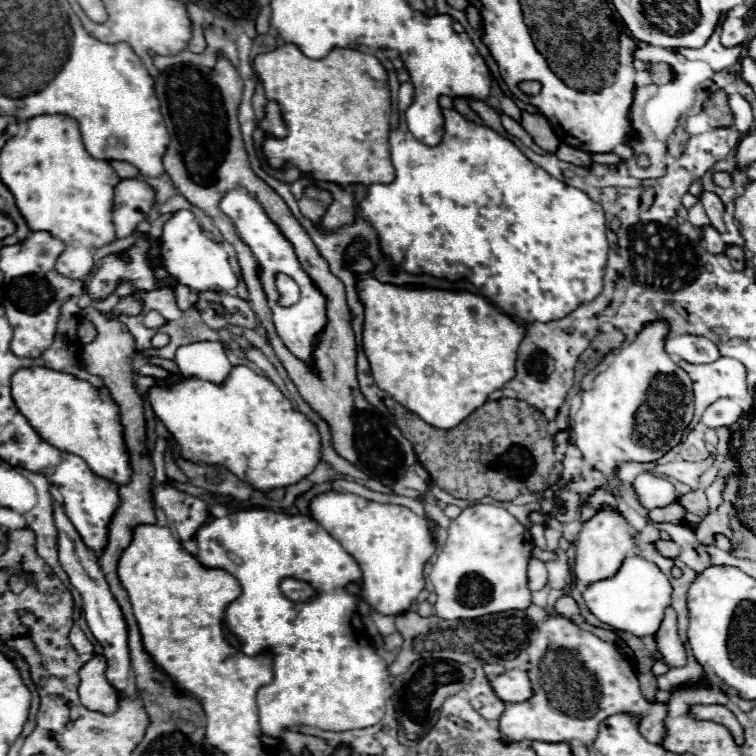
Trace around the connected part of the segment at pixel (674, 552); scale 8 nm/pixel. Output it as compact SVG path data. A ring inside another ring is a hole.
M658 541L656 543L656 547L658 547L658 551L662 553L662 555L666 555L666 557L672 557L672 559L676 559L678 555L680 555L680 545L678 543L674 543L674 541Z

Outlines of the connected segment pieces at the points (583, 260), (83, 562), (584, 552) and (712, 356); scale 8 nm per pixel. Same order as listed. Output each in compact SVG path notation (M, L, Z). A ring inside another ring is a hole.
M402 83L400 85L400 95L398 95L398 109L400 109L400 127L398 131L390 133L390 151L392 151L392 163L396 167L396 179L388 185L370 185L368 187L368 197L360 203L360 211L362 217L368 219L374 229L380 233L382 237L382 247L384 251L394 259L394 265L398 269L410 271L410 273L430 273L436 277L448 277L448 279L460 279L466 277L468 281L472 281L472 285L482 291L490 301L494 301L498 307L502 307L502 311L524 319L524 321L554 321L554 319L562 319L564 315L572 313L580 303L592 301L600 295L602 291L602 283L604 283L604 269L606 269L606 255L608 255L608 239L606 239L606 219L604 219L604 209L600 203L592 201L584 191L570 187L558 179L554 179L550 173L546 173L544 169L536 167L510 139L502 137L500 133L488 129L488 127L480 127L474 121L468 121L466 117L462 117L456 109L446 109L444 111L444 119L446 119L446 131L444 137L438 145L430 147L420 143L410 131L408 125L404 121L404 111L410 105L410 99L414 95L414 87L412 83Z
M54 503L54 521L58 527L58 549L60 549L60 565L66 571L70 583L80 591L82 599L84 599L84 617L86 623L90 627L90 631L94 633L94 637L98 639L98 643L104 647L102 655L108 661L108 671L106 677L108 681L118 689L118 693L124 697L126 685L128 685L128 665L130 665L130 655L128 655L128 627L124 621L124 615L120 611L120 605L116 603L104 573L98 565L98 559L92 555L92 551L88 551L88 547L84 547L84 541L80 539L76 527L72 527L72 521L66 517L62 505Z
M602 505L602 509L588 521L582 523L582 531L578 535L576 543L576 563L574 563L574 575L580 583L594 583L596 579L606 579L612 577L624 557L636 547L636 539L632 535L630 523L626 517L608 505Z
M670 335L666 341L666 351L688 363L712 363L720 357L716 343L700 335Z

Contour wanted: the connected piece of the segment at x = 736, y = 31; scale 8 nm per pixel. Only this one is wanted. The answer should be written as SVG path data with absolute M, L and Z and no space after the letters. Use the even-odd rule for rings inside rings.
M728 17L722 23L722 45L724 47L736 47L746 43L746 25L742 19Z

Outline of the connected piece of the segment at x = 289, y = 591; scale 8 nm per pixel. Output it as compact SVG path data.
M286 577L280 583L280 589L292 601L310 601L312 597L316 597L316 589L310 583L294 579L294 577Z

